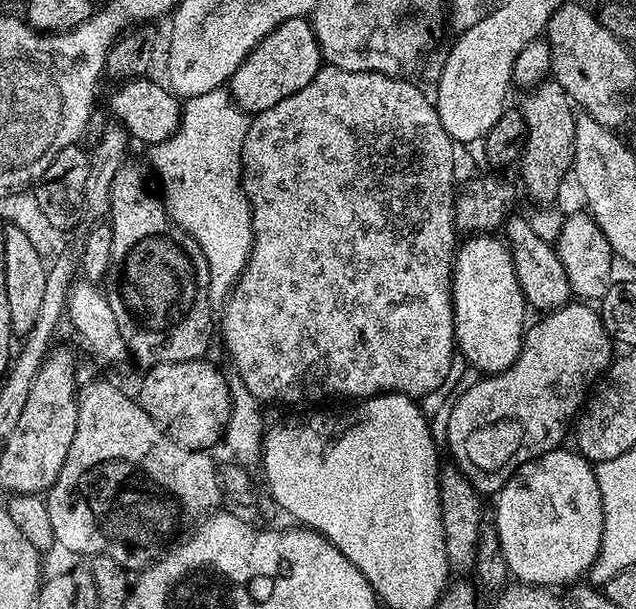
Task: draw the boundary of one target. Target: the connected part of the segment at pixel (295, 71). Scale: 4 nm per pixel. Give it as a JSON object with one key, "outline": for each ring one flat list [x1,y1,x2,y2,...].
{"outline":[[299,16,282,22,268,35,234,70,226,88,236,104,243,112,255,114,262,110,270,110,282,98,290,98,290,94,298,94,302,86,310,86,322,67,322,57,318,38,312,29,311,19]]}

